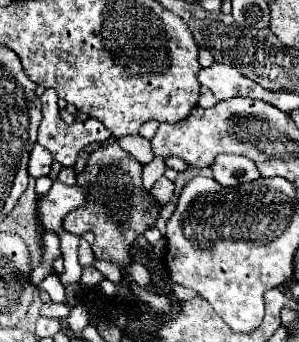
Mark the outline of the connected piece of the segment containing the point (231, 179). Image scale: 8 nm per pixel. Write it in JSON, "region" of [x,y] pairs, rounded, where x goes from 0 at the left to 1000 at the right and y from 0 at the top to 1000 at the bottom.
{"region":[[[736,450],[709,480],[709,503],[716,503],[722,532],[736,532],[742,544],[796,544],[796,538],[849,532],[870,520],[849,474],[836,474],[816,456]]]}

